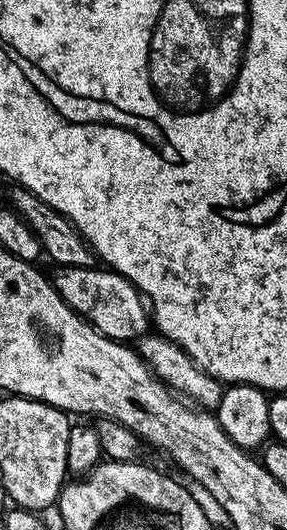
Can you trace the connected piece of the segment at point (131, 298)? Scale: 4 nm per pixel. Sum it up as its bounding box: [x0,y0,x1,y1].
[54,268,150,344]

